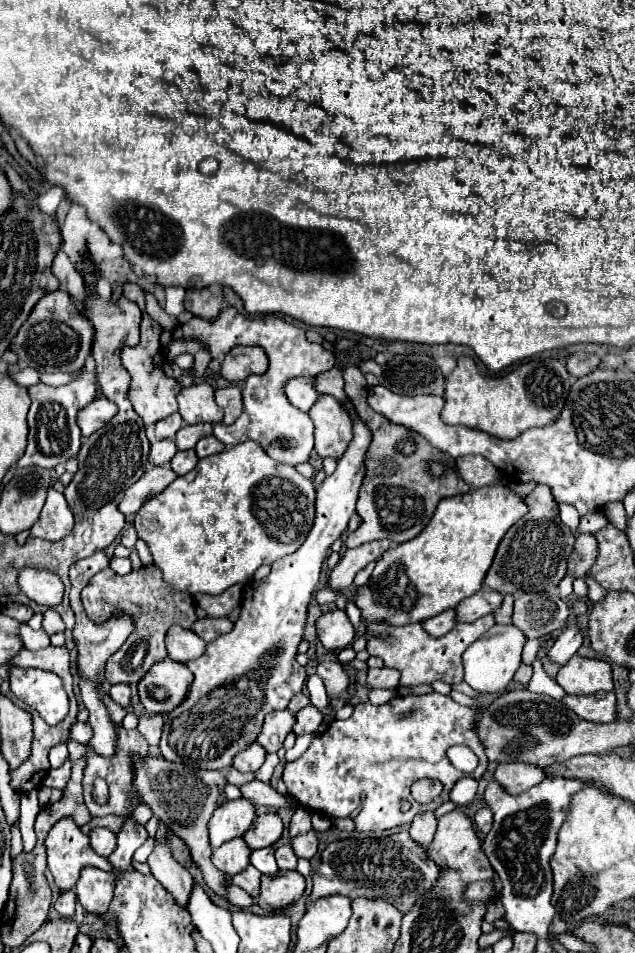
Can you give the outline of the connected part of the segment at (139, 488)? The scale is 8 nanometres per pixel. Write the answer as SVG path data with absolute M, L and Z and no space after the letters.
M158 466L158 468L148 470L138 482L134 482L126 490L122 502L118 504L120 512L124 516L134 516L146 500L150 500L156 494L160 494L172 480L176 480L176 474L168 466Z

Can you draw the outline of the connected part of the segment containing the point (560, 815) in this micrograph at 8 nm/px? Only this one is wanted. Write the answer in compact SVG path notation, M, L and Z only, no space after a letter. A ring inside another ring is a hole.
M492 778L490 784L484 790L484 802L494 814L492 830L486 834L482 842L482 852L490 860L490 866L498 874L502 882L502 904L506 908L506 920L514 930L530 932L532 926L544 928L550 926L556 910L552 902L548 906L534 904L526 908L514 910L512 900L524 902L524 900L540 900L552 896L552 868L550 858L556 850L558 832L568 818L568 804L572 802L572 796L580 792L584 786L594 786L598 790L610 792L604 784L596 784L592 780L572 780L572 778L544 778L540 784L532 786L528 792L522 792L520 796L512 796L496 784ZM548 916L548 920L546 920Z

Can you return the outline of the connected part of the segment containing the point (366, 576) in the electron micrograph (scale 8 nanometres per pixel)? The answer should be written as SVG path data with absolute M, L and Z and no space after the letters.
M370 562L366 568L362 568L362 570L356 574L356 578L354 578L354 586L356 586L356 588L362 588L364 584L368 584L374 566L376 566L376 562Z

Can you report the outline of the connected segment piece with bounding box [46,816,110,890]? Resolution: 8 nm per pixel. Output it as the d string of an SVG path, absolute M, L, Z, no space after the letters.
M70 816L58 820L50 828L46 836L46 852L48 870L52 872L60 890L74 888L84 866L110 870L108 860L92 850L88 836L80 832L78 824Z

